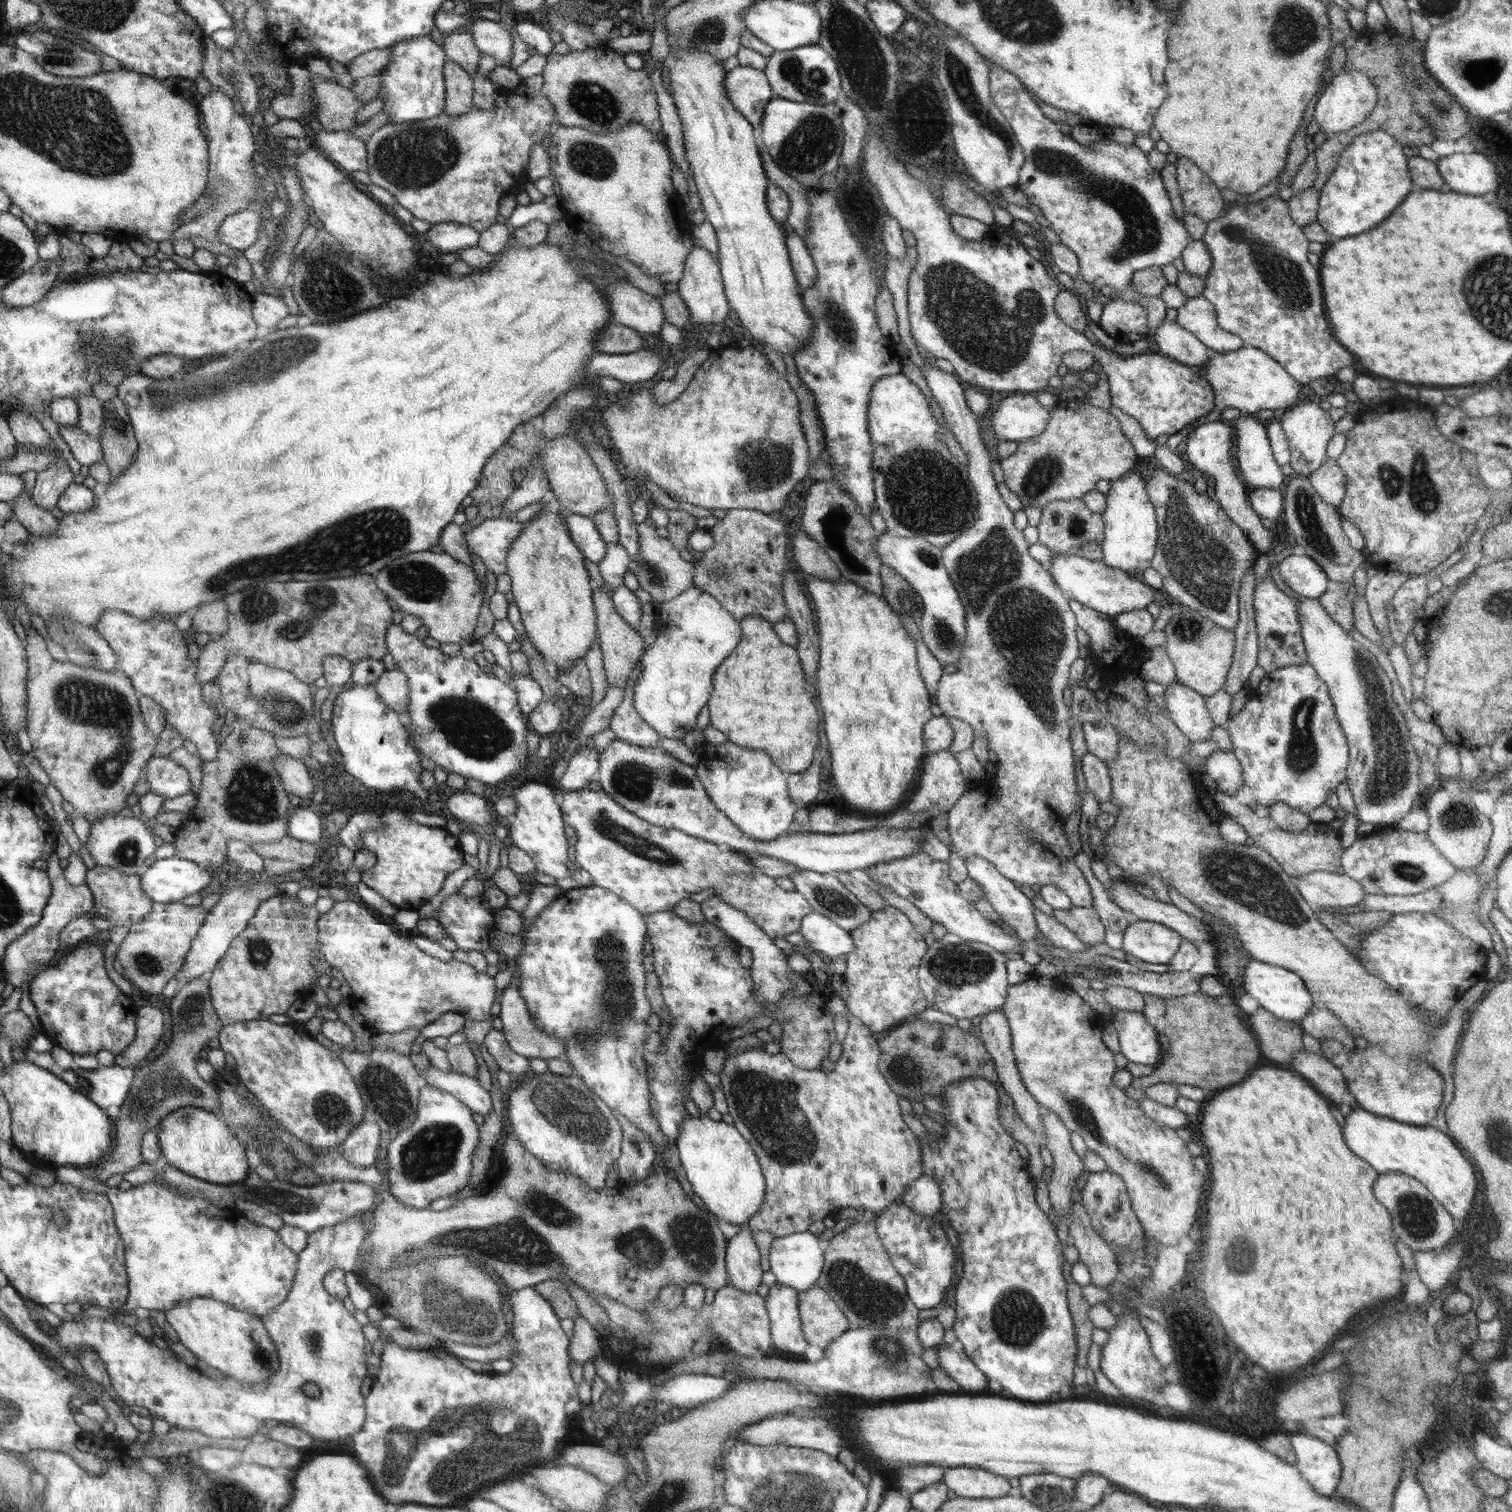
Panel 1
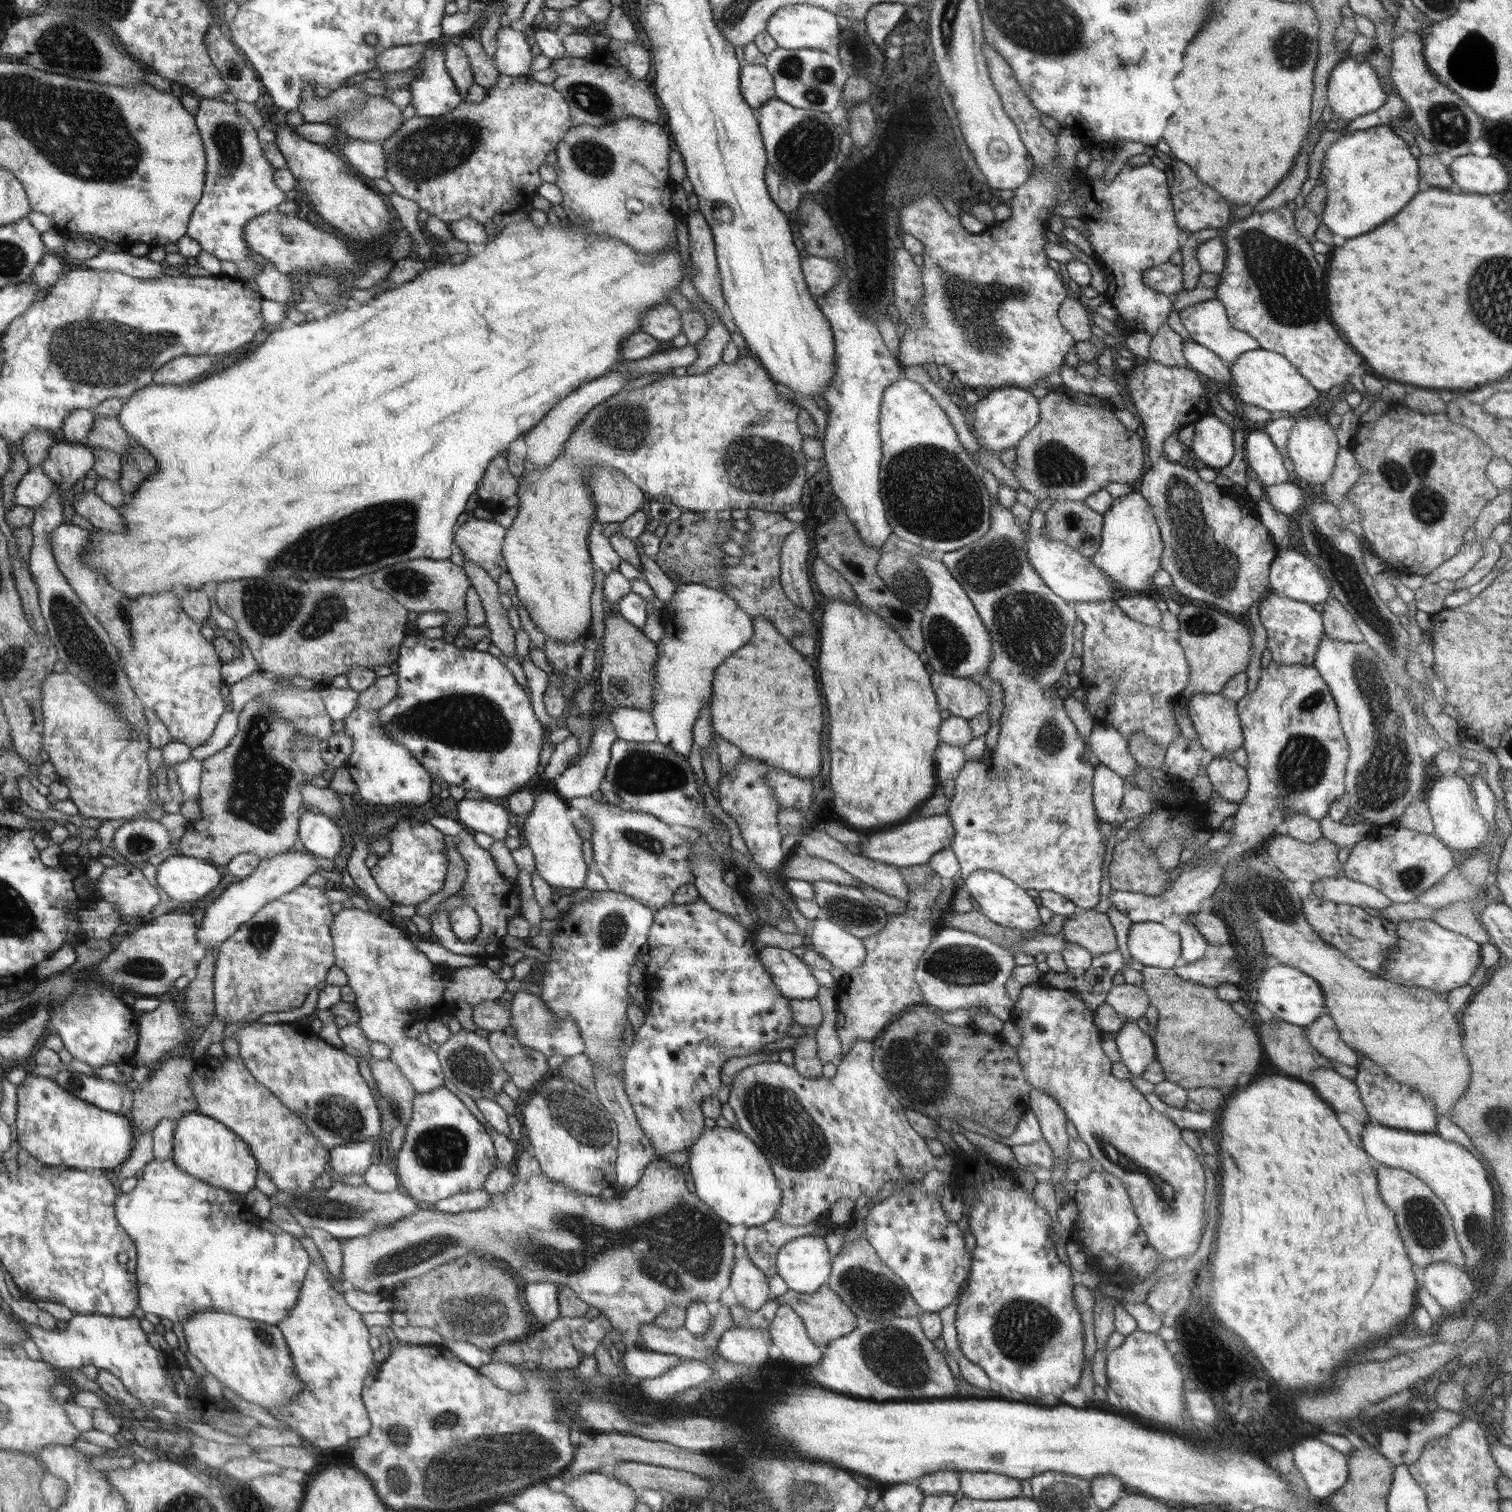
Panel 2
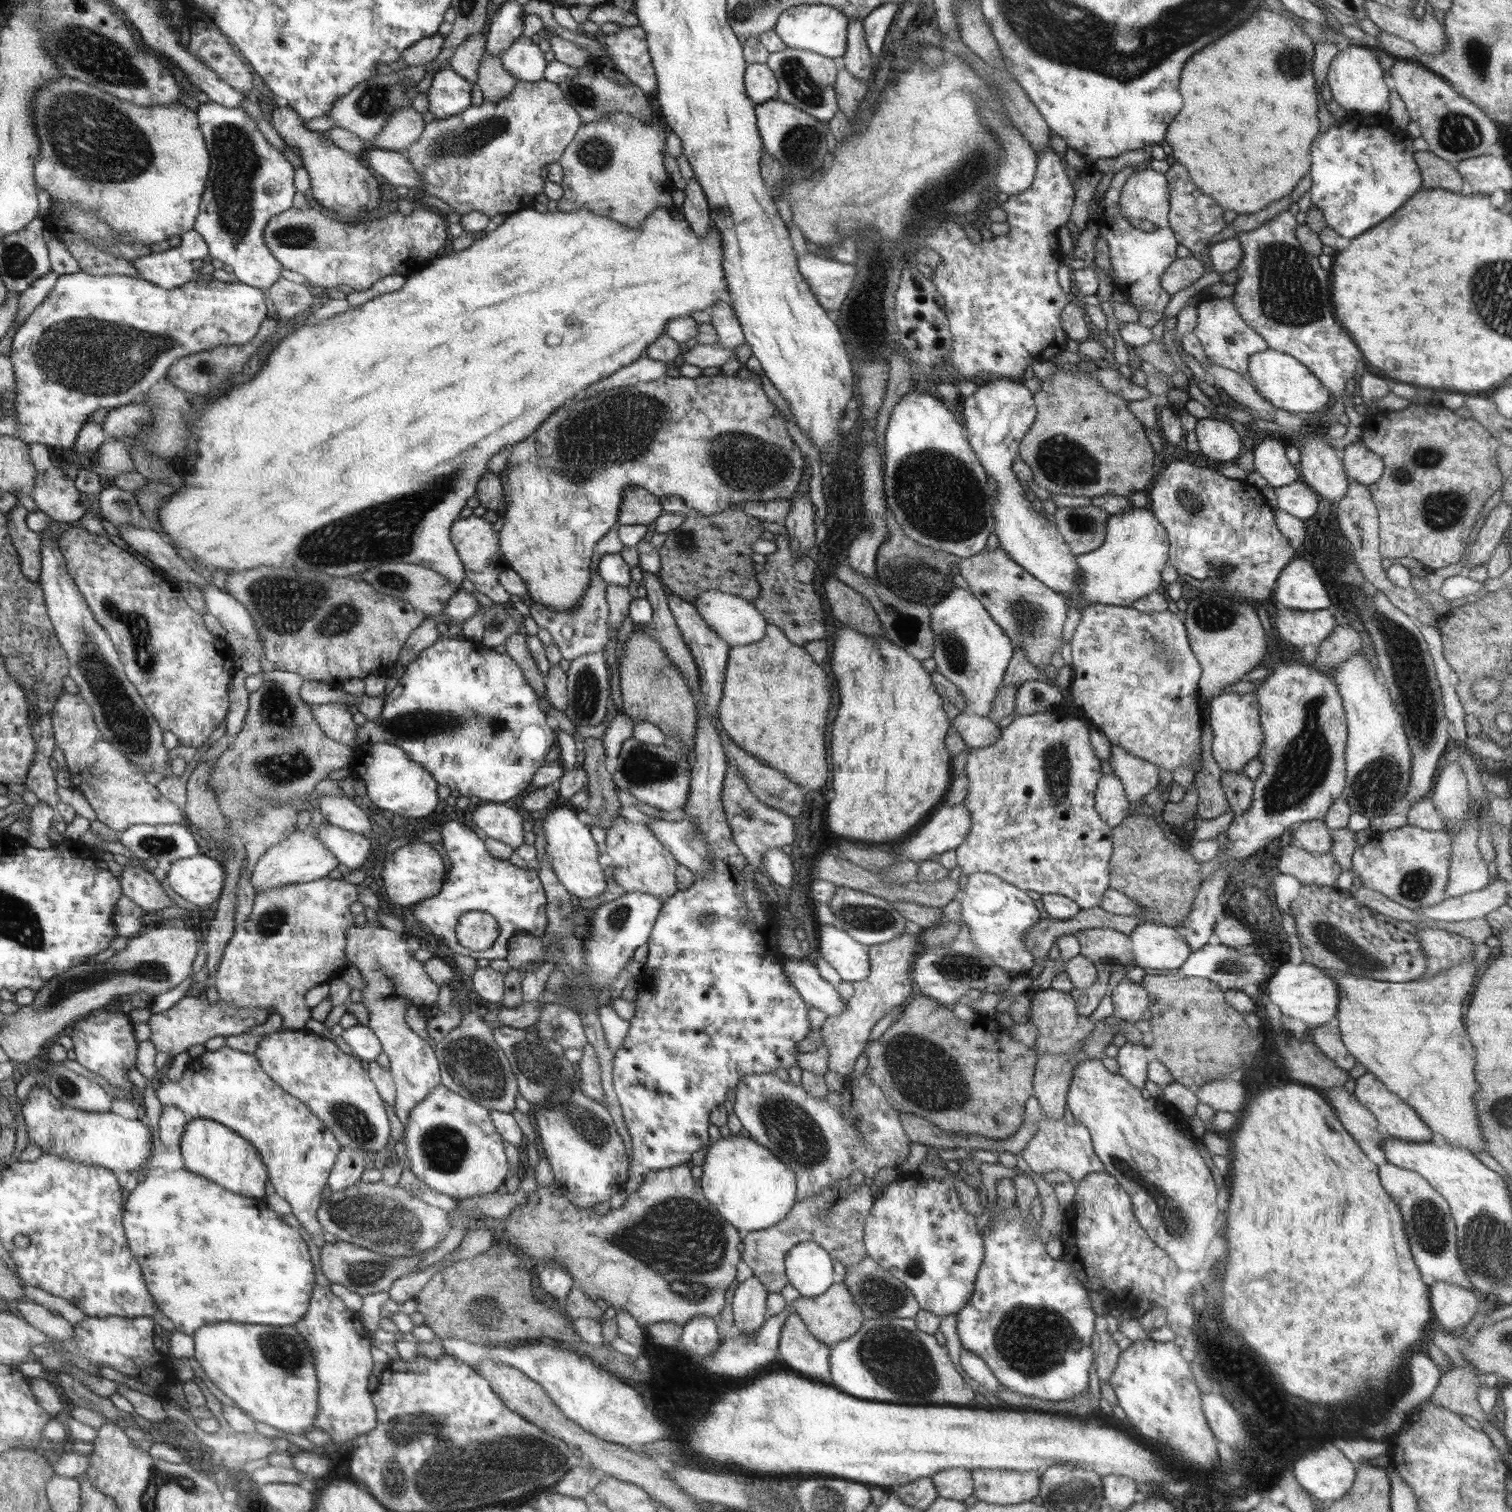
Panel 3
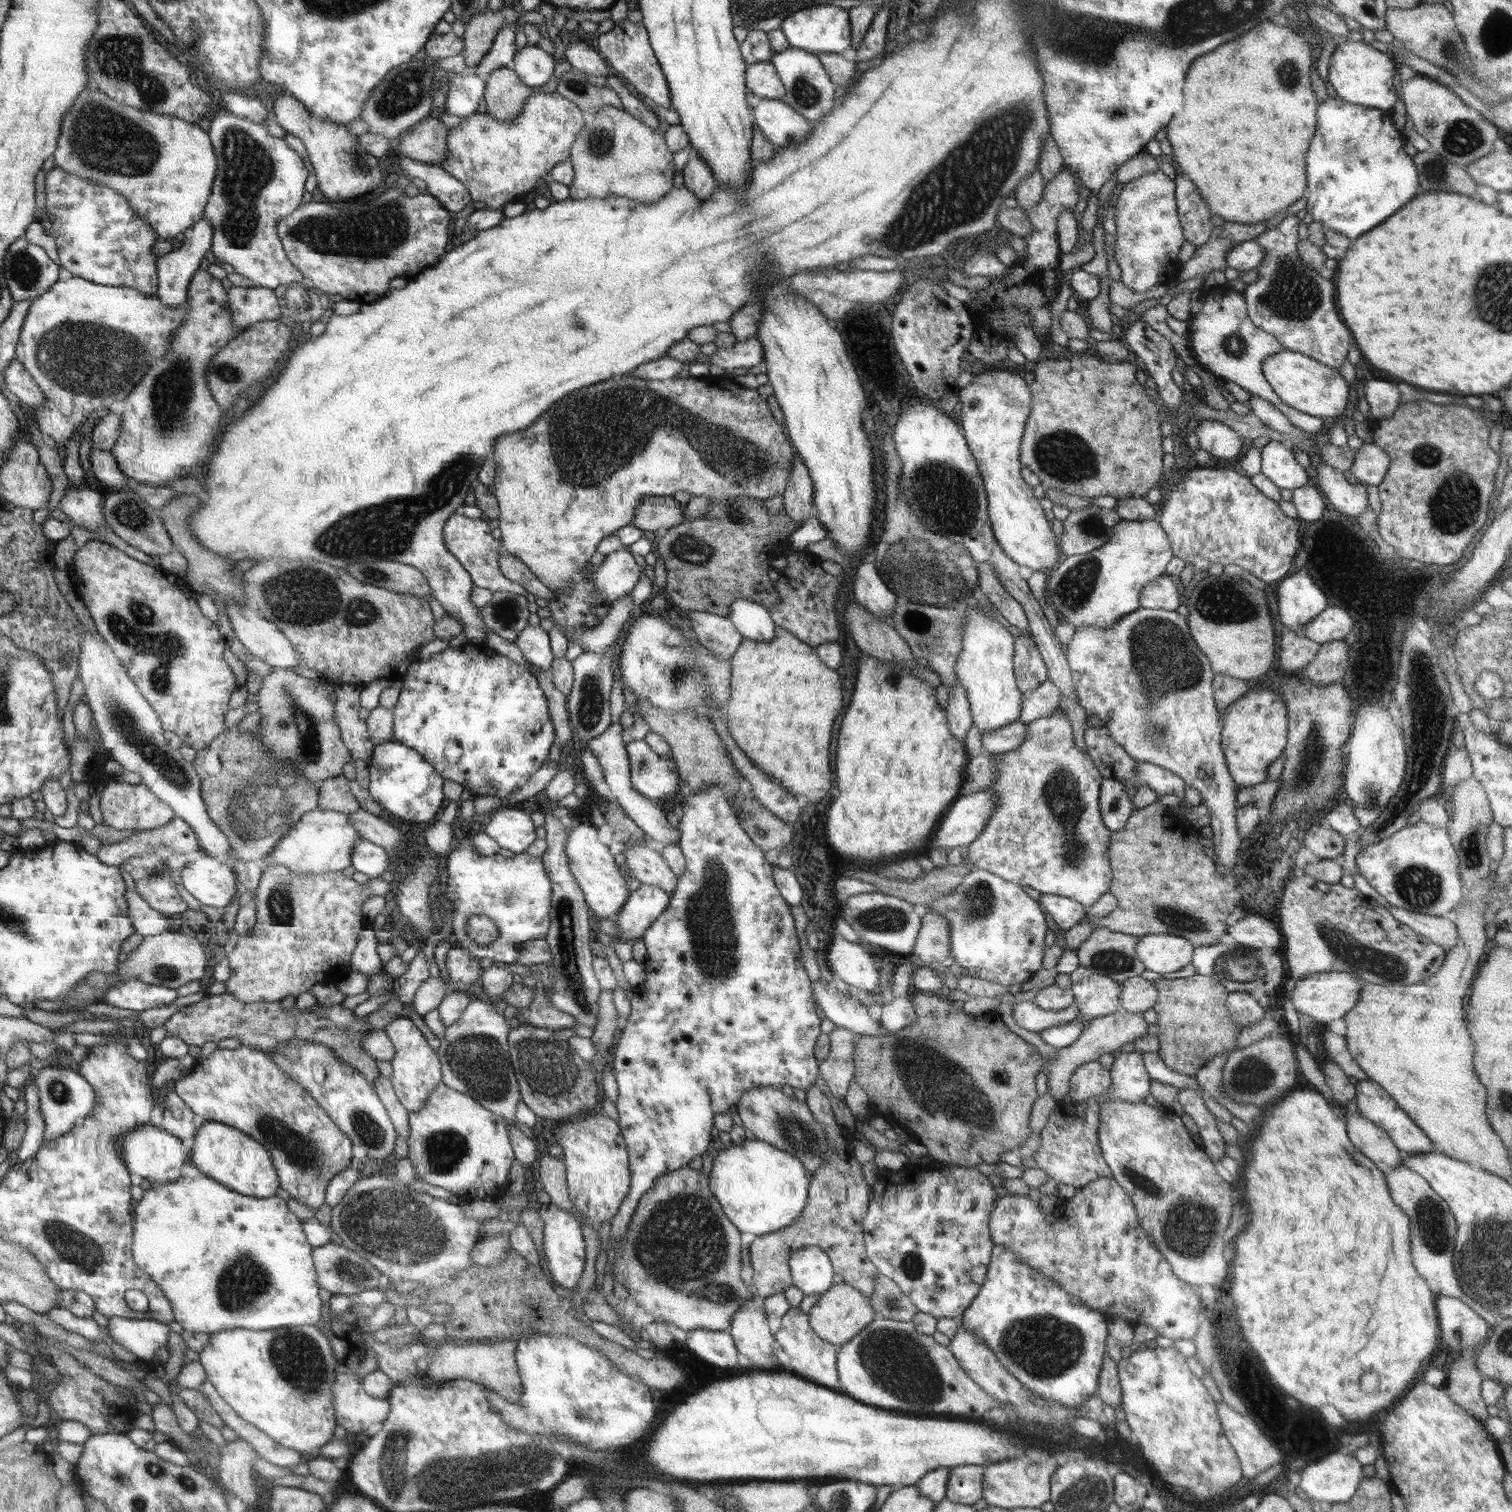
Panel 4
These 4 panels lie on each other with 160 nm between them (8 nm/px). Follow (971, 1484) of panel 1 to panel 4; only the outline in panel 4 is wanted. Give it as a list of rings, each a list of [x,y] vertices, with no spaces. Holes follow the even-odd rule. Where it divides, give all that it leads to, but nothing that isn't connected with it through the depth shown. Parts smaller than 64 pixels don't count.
[[[1032,1449],[1015,1459],[1008,1458],[988,1464],[983,1476],[983,1499],[989,1506],[1012,1510],[1014,1508],[1041,1508],[1050,1500],[1051,1478],[1062,1458],[1050,1456],[1043,1449]]]

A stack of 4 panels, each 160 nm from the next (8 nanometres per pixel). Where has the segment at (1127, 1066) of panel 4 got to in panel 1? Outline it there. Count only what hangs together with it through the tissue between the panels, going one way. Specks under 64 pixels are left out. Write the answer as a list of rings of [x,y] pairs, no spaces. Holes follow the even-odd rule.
[[[1112,1011],[1112,1023],[1120,1038],[1120,1050],[1128,1061],[1158,1066],[1160,1042],[1154,1026],[1150,1026],[1142,1011]]]

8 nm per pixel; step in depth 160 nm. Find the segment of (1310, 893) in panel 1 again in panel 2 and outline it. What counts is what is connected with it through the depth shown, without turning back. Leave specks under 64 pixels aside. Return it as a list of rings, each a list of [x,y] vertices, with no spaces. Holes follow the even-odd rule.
[[[1324,877],[1311,886],[1312,894],[1322,900],[1342,904],[1352,904],[1364,908],[1381,911],[1393,902],[1375,888],[1350,880],[1346,877]]]

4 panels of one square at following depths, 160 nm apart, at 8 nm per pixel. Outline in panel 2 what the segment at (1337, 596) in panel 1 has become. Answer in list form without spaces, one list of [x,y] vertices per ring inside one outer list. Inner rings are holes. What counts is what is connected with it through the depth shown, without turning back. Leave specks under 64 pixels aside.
[[[1330,596],[1327,599],[1324,602],[1324,612],[1321,613],[1325,632],[1342,642],[1364,641],[1364,635],[1356,627],[1352,614],[1336,600],[1336,597]]]

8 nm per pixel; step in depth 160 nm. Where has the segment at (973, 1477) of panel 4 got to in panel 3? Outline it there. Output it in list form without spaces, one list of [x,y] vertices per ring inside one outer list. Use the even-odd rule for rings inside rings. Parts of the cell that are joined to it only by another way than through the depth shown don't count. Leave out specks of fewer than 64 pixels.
[[[952,1468],[935,1472],[931,1479],[938,1497],[964,1502],[974,1494],[971,1471],[966,1468]]]

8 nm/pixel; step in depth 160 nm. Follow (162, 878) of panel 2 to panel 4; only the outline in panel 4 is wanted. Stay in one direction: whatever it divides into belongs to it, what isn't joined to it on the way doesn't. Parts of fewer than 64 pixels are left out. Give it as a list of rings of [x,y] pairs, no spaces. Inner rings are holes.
[[[212,859],[212,862],[202,862],[202,864],[184,865],[184,868],[177,874],[182,886],[204,906],[212,906],[214,909],[223,911],[235,898],[239,889],[238,877],[235,875],[234,870],[228,864],[220,864],[216,862],[216,859]]]

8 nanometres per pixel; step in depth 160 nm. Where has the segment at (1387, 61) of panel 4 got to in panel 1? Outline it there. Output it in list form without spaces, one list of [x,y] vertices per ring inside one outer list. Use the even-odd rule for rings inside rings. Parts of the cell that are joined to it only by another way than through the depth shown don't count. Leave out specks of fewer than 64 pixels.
[[[1344,71],[1329,81],[1325,80],[1322,91],[1314,106],[1314,121],[1320,125],[1319,131],[1328,133],[1332,138],[1364,122],[1378,102],[1376,87],[1364,73],[1358,71]]]

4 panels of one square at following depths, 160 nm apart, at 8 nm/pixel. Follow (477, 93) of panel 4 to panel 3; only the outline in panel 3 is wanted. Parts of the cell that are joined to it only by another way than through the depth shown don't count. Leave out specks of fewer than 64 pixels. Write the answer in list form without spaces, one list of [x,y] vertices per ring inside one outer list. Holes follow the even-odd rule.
[[[449,67],[440,70],[440,72],[432,78],[432,86],[428,88],[427,110],[432,112],[436,119],[450,118],[459,112],[466,111],[468,107],[472,106],[471,92],[473,85],[470,80],[464,79],[464,77]]]

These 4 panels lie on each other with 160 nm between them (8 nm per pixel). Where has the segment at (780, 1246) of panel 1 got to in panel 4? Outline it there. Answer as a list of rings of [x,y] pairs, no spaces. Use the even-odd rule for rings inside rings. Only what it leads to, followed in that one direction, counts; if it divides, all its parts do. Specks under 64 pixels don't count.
[[[820,1247],[794,1251],[789,1260],[793,1285],[805,1296],[824,1295],[834,1282],[831,1257]]]

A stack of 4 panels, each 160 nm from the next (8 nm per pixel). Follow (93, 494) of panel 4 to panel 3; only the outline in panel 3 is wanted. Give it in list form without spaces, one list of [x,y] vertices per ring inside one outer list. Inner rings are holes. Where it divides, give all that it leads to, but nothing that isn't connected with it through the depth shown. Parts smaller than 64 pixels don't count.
[[[29,444],[36,469],[35,488],[29,495],[37,511],[44,512],[54,521],[70,524],[86,514],[79,505],[82,492],[76,489],[73,480],[66,478],[61,469],[52,464],[52,449],[48,445]]]

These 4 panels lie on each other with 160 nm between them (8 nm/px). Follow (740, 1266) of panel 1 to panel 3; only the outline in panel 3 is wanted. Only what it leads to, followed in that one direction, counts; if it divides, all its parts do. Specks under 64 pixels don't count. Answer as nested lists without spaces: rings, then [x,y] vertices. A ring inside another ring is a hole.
[[[754,1274],[737,1286],[732,1310],[734,1324],[740,1333],[751,1335],[763,1326],[769,1294],[767,1286]]]

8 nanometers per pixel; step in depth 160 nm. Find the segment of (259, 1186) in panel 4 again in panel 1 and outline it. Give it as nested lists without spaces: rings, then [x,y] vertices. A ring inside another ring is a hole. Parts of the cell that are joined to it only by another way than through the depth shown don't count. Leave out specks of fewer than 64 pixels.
[[[192,1105],[181,1106],[164,1115],[159,1127],[157,1139],[168,1165],[212,1184],[234,1184],[247,1178],[251,1166],[243,1141],[218,1114]]]

